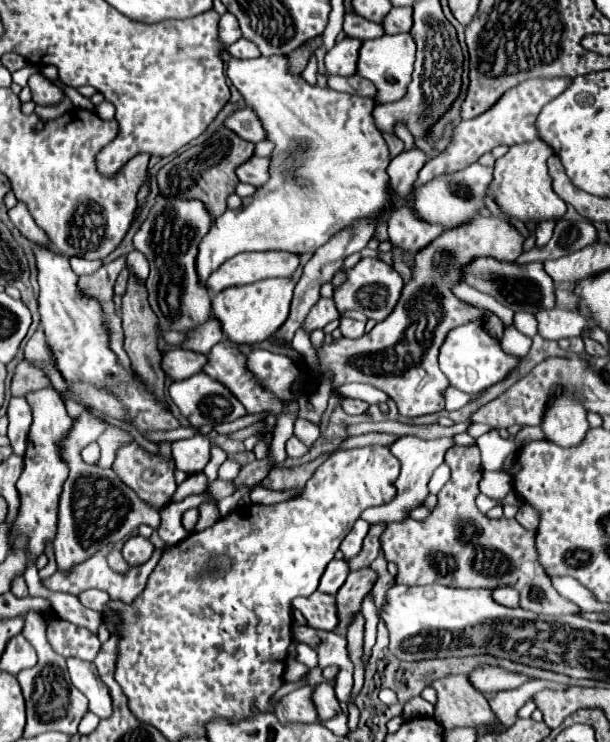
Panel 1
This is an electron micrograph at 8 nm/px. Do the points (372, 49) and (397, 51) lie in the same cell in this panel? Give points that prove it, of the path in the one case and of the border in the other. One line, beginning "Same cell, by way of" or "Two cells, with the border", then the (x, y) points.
Same cell, by way of (385, 49)

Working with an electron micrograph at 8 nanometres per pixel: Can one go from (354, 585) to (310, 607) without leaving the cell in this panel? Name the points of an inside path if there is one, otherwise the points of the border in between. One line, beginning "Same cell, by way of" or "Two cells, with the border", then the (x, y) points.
Two cells, with the border (334, 595), (336, 600), (338, 616), (338, 626), (336, 627), (336, 631)

